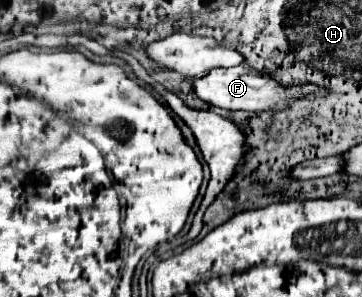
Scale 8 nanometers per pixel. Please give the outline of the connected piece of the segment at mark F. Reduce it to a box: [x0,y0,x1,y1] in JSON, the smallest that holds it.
[191,66,325,112]

